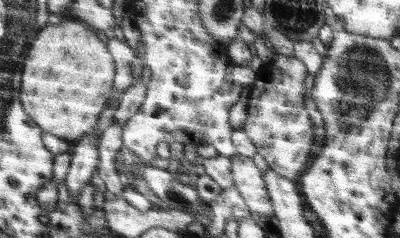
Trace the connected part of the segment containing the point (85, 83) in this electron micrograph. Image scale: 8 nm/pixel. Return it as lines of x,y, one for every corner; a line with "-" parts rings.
73,18
59,24
49,24
35,37
27,53
22,72
21,98
23,106
31,110
31,118
45,133
77,141
91,132
103,112
111,90
116,68
107,46
97,38
87,24

